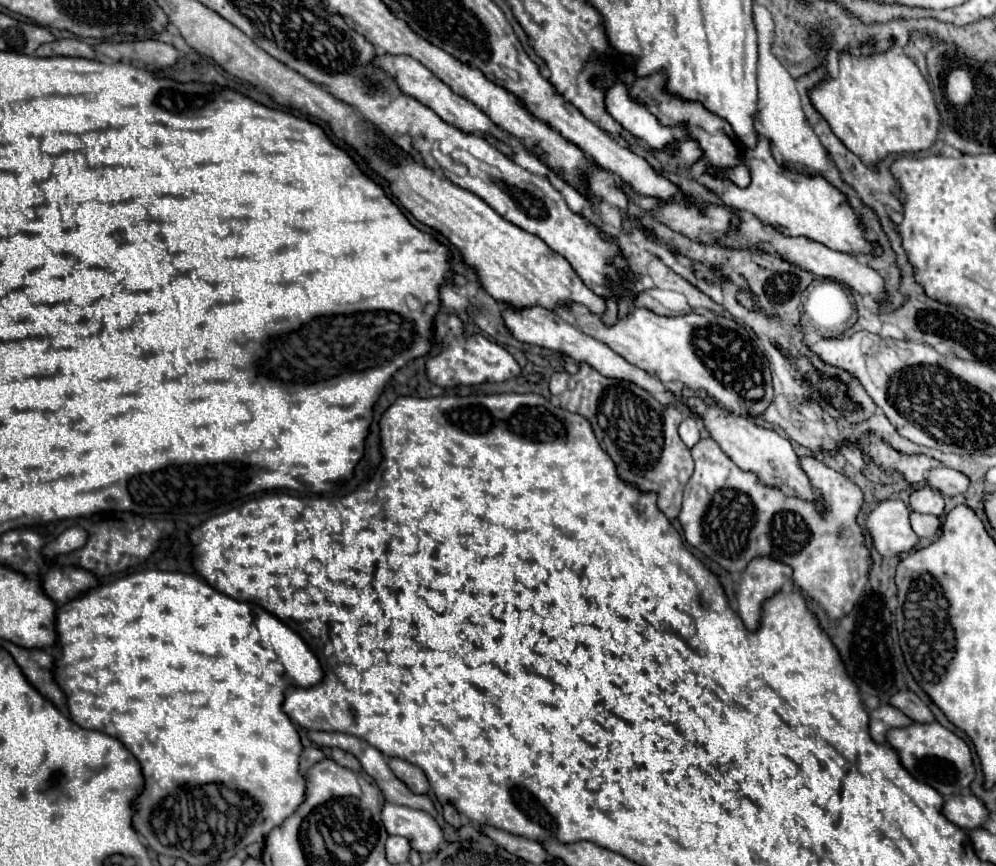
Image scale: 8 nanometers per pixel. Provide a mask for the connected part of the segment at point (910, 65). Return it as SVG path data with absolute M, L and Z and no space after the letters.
M900 50L872 52L872 54L840 54L838 78L824 78L812 90L808 90L812 106L830 124L832 132L850 148L866 166L876 166L888 154L918 152L934 144L938 136L938 110L934 108L934 96L928 82L920 74L918 66Z

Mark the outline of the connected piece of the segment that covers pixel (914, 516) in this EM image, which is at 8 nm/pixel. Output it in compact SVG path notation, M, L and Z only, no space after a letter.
M910 512L910 522L912 522L912 528L914 528L914 532L918 532L918 536L920 536L920 538L934 540L934 538L940 534L942 520L940 520L938 516Z

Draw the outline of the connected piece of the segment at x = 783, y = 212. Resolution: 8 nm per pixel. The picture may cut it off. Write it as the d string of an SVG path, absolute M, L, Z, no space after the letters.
M762 136L758 140L758 148L754 148L754 152L746 152L746 160L750 160L750 172L754 172L750 188L734 188L734 184L722 184L722 180L706 176L706 164L698 164L698 168L690 172L690 178L716 192L728 208L750 212L760 220L766 220L766 224L778 228L780 232L786 232L786 236L810 236L810 240L818 240L828 248L852 256L880 254L880 248L876 244L864 240L864 226L858 222L856 212L828 180L824 180L822 176L804 176L786 168L778 168Z

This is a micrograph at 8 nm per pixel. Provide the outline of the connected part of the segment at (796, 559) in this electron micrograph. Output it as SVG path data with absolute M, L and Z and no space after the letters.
M702 438L698 444L694 444L692 458L696 466L694 466L694 474L686 484L682 512L678 516L684 530L684 538L690 546L700 550L708 560L720 564L728 572L742 572L756 556L770 556L772 560L792 566L794 570L792 582L806 596L810 596L828 614L830 620L840 620L854 608L864 584L868 582L872 556L864 544L862 528L856 522L858 512L864 504L864 494L848 476L832 470L830 466L826 466L822 460L814 456L798 458L800 468L810 478L810 484L816 490L820 490L820 498L824 502L820 510L816 508L814 502L786 496L776 486L764 486L754 472L740 470L712 438Z

